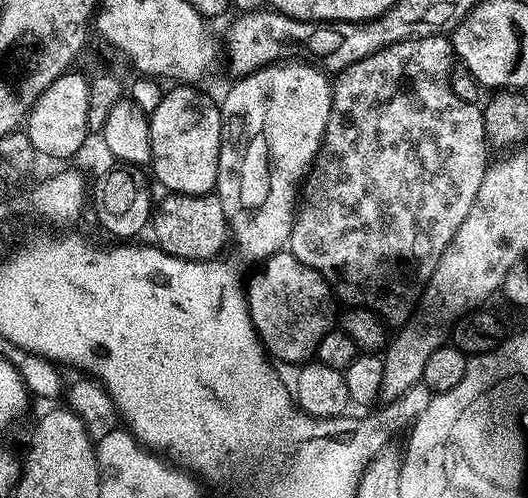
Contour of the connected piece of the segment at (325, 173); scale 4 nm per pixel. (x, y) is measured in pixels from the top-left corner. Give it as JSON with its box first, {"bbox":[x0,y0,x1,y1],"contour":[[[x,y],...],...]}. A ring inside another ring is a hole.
{"bbox":[289,34,489,328],"contour":[[[434,34],[389,44],[389,48],[381,48],[381,52],[373,52],[373,56],[365,56],[365,60],[357,60],[357,64],[349,64],[349,68],[338,71],[331,91],[331,111],[327,131],[323,133],[319,153],[316,154],[301,187],[301,197],[298,199],[295,211],[295,223],[291,229],[289,253],[297,256],[301,264],[312,266],[330,286],[332,295],[338,301],[340,298],[347,306],[366,306],[395,328],[402,326],[415,313],[415,307],[419,305],[419,297],[423,295],[424,288],[429,284],[433,270],[437,268],[445,248],[449,248],[453,236],[457,236],[457,228],[461,228],[465,216],[469,216],[469,208],[473,208],[473,200],[477,200],[477,188],[481,188],[481,180],[489,165],[489,157],[487,158],[489,147],[485,136],[483,111],[476,103],[466,102],[453,96],[452,65],[453,47],[450,37]]]}

